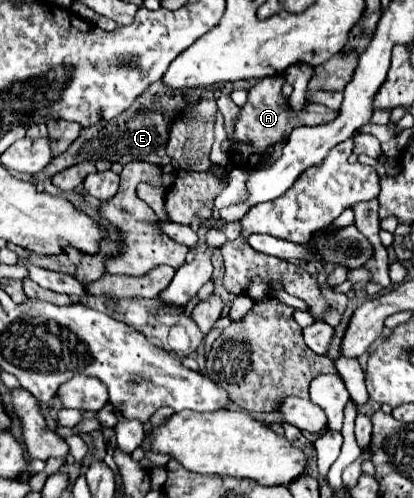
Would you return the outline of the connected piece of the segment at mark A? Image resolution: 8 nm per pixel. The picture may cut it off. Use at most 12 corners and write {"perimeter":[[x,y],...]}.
{"perimeter":[[283,75],[249,89],[235,119],[233,167],[253,171],[295,127],[323,125],[329,107],[293,111]]}

